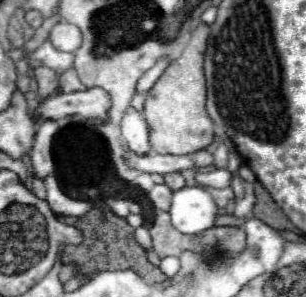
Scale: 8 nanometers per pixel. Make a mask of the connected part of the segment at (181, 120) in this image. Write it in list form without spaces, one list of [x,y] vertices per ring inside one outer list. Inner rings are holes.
[[[199,25],[183,49],[181,57],[175,59],[165,73],[159,77],[155,87],[149,91],[145,101],[145,119],[149,125],[151,149],[155,153],[171,155],[189,155],[201,151],[213,143],[213,121],[205,109],[205,75],[203,75],[203,57],[207,49],[209,27]]]

